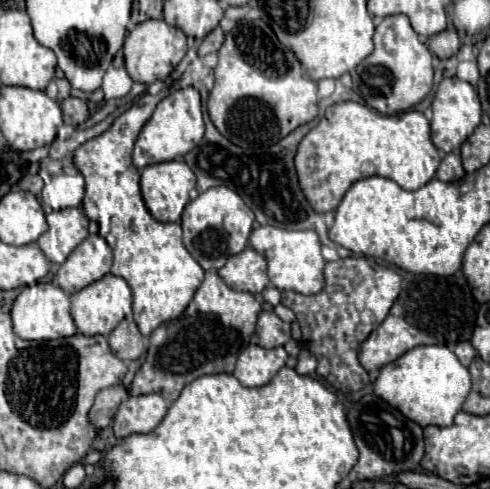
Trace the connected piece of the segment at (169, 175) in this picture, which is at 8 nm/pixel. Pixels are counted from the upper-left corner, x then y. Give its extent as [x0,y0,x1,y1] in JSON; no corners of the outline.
[141,160,195,222]

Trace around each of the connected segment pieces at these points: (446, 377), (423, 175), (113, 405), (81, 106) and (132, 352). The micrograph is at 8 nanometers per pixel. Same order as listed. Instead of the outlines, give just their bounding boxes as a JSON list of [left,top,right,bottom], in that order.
[[373,346,471,426],[295,102,441,212],[89,384,129,428],[61,98,89,126],[109,320,145,360]]

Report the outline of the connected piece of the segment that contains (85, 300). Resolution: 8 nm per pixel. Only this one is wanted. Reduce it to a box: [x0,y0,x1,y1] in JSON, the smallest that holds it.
[71,274,131,336]

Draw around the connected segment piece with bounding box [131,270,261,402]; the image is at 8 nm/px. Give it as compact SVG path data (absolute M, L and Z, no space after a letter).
M215 270L205 272L203 284L197 288L191 304L181 318L161 324L149 338L149 350L143 366L135 374L131 394L157 392L173 402L185 384L203 374L233 372L237 356L251 342L261 304L249 292L237 292L223 284Z

